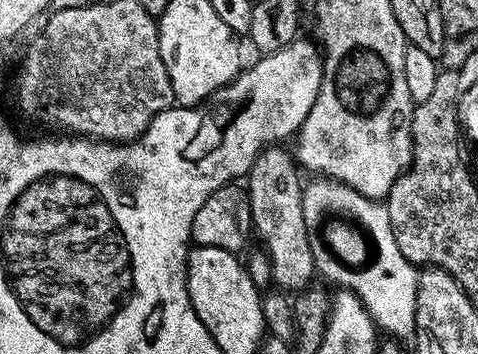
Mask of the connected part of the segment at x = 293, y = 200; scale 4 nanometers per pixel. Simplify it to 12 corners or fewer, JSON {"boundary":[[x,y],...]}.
{"boundary":[[259,152],[244,179],[273,285],[316,271],[293,153]]}

